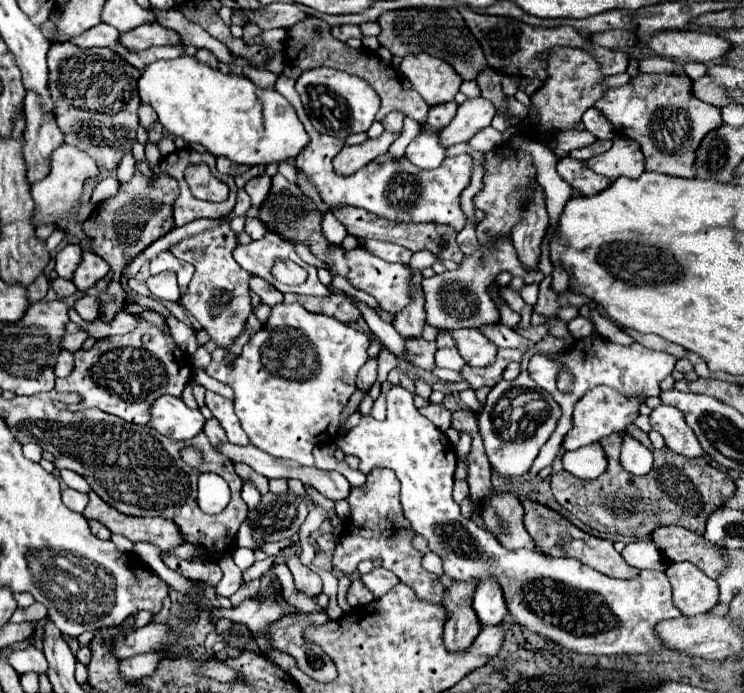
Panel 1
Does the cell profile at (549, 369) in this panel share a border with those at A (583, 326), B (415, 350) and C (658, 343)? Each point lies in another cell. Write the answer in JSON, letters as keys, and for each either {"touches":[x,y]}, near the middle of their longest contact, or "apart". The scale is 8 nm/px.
{"A":{"touches":[583,337]},"B":"apart","C":{"touches":[656,350]}}

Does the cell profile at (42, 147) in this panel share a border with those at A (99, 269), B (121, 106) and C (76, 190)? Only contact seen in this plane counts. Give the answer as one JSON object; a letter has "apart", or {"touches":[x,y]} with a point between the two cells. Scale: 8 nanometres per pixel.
{"A":"apart","B":{"touches":[56,123]},"C":{"touches":[49,164]}}

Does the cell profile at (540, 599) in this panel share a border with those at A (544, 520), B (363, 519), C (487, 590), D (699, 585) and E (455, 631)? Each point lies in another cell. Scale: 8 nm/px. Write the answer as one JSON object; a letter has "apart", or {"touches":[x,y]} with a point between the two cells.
{"A":{"touches":[586,565]},"B":{"touches":[399,494]},"C":{"touches":[500,589]},"D":{"touches":[671,593]},"E":{"touches":[466,581]}}

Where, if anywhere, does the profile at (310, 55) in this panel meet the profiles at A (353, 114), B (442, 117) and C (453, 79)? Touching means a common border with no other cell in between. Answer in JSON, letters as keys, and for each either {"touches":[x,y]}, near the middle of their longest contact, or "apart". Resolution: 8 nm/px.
{"A":{"touches":[354,75]},"B":{"touches":[426,116]},"C":{"touches":[420,96]}}

